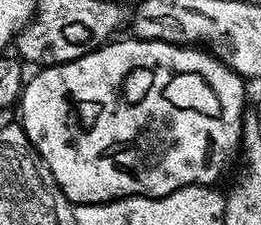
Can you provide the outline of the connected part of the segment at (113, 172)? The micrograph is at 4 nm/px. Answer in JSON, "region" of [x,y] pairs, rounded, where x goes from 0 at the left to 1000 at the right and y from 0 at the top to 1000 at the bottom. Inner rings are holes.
{"region":[[[517,164],[418,182],[372,227],[330,236],[264,280],[226,280],[203,298],[157,298],[138,338],[96,364],[69,444],[69,547],[88,564],[100,609],[130,644],[130,662],[176,716],[192,769],[207,769],[207,804],[222,804],[222,840],[257,876],[264,902],[429,902],[444,884],[490,884],[506,867],[544,876],[636,876],[701,831],[812,822],[858,760],[874,724],[874,671],[916,676],[927,653],[935,591],[935,382],[939,356],[904,316],[889,316],[831,249],[793,218],[751,200],[686,191],[625,191],[586,173],[525,173]]]}

